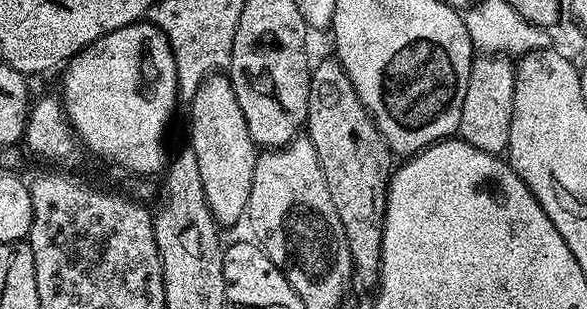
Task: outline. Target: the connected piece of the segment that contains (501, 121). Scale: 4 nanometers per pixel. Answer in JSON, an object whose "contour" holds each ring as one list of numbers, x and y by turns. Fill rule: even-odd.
{"contour":[[481,55,472,60,458,134,462,140,487,154,500,156,506,152,509,125,512,123,514,66,514,62,505,55]]}

